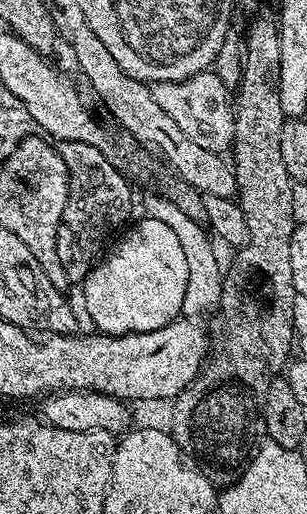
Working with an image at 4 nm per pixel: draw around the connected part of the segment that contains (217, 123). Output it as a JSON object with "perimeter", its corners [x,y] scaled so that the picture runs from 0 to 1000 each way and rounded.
{"perimeter":[[[700,136],[648,140],[638,148],[622,148],[609,156],[524,156],[495,161],[489,175],[511,206],[524,206],[524,214],[537,214],[537,222],[550,222],[550,230],[564,230],[564,237],[577,237],[577,245],[590,245],[590,253],[603,253],[603,261],[616,261],[616,268],[629,268],[629,276],[642,276],[642,284],[668,284],[668,292],[726,300],[736,298],[736,288],[743,294],[762,282],[765,214],[759,179],[756,173],[739,173],[736,160],[700,142]]]}

